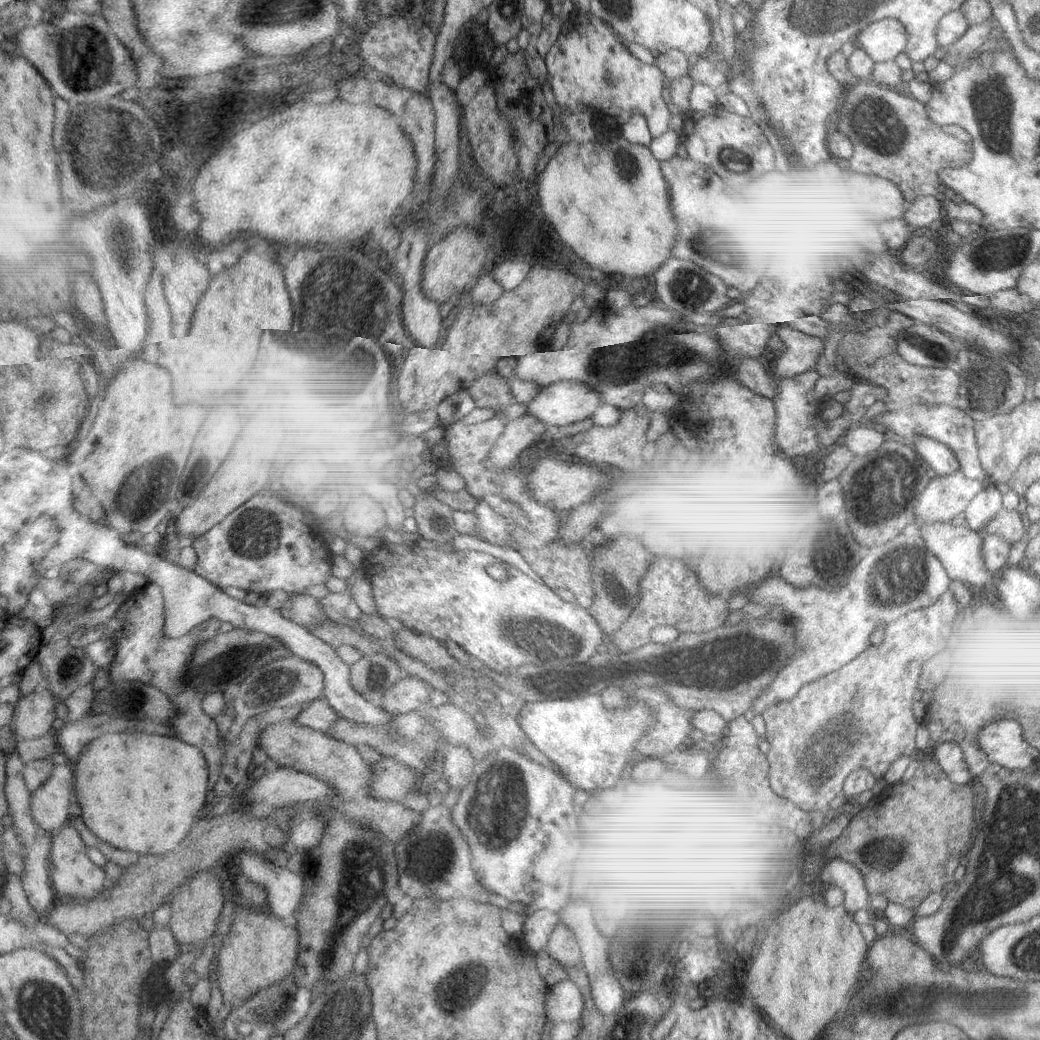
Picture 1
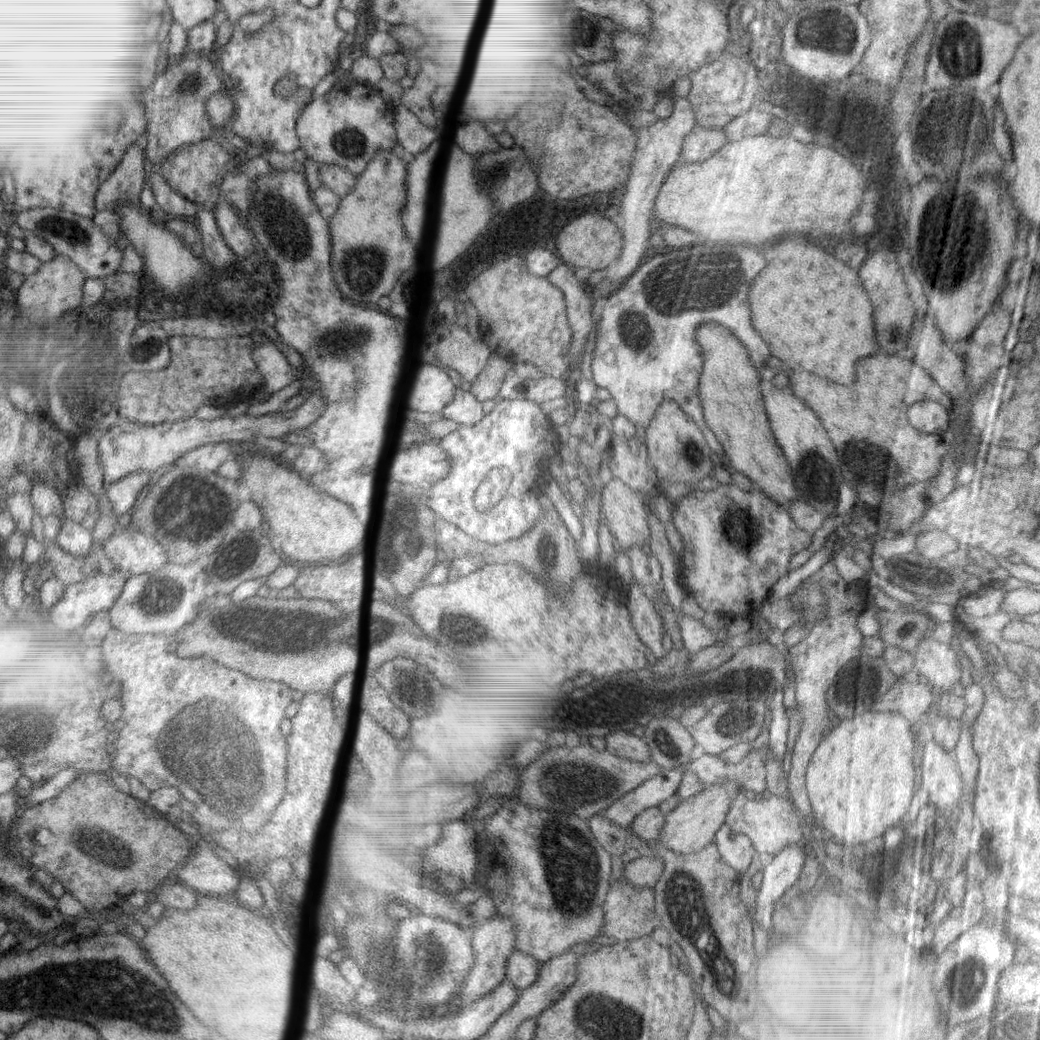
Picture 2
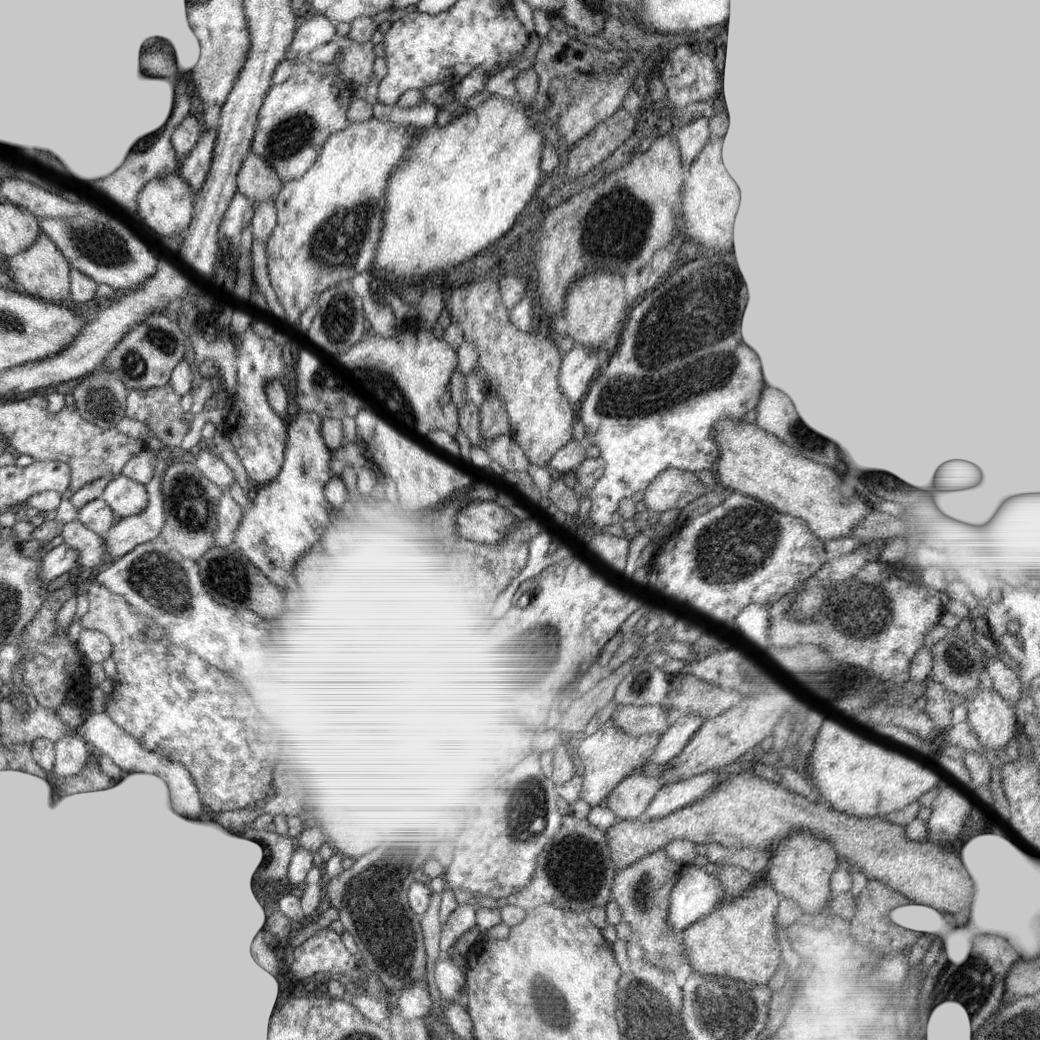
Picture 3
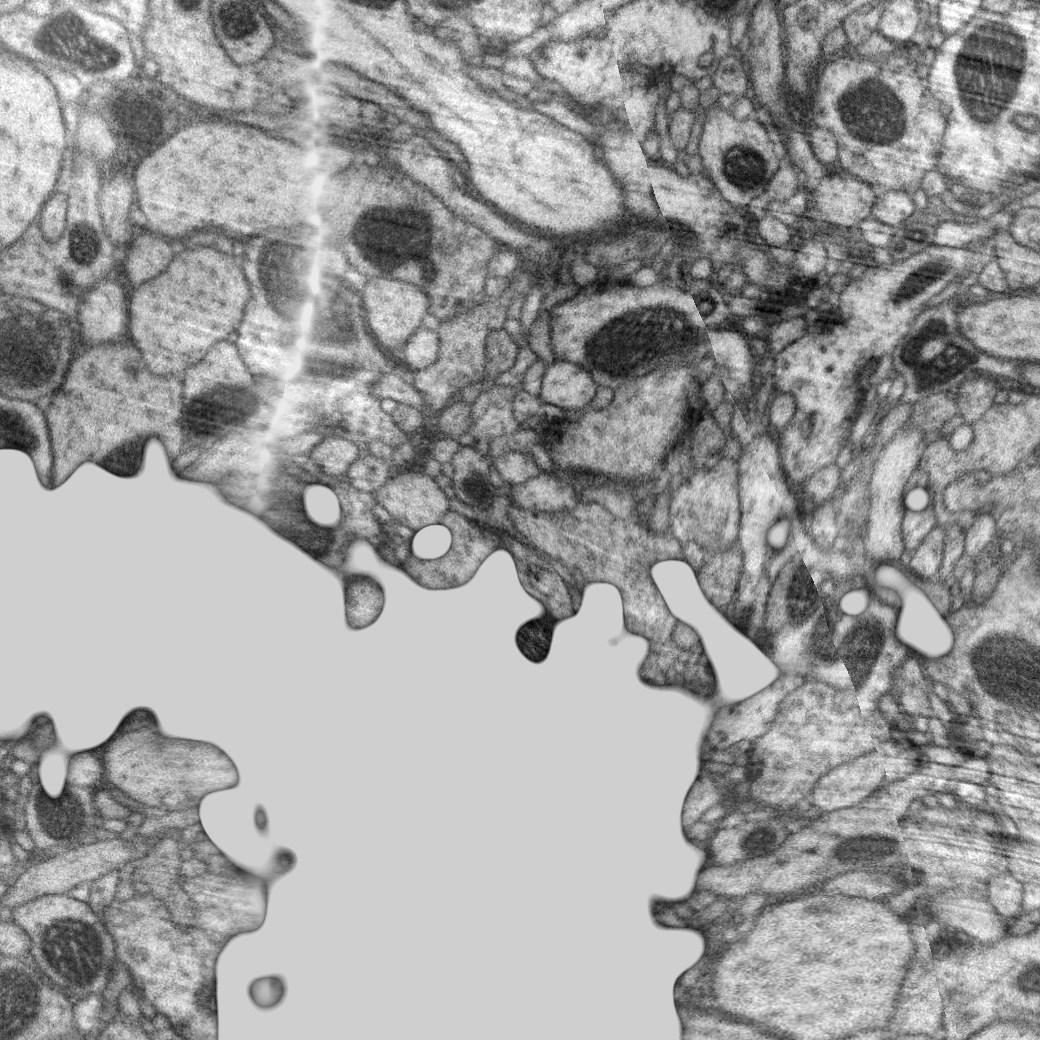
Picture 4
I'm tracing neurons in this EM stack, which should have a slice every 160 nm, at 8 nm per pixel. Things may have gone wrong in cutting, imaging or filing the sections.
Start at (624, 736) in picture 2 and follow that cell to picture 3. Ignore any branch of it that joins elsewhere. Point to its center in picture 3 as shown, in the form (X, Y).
(639, 721)

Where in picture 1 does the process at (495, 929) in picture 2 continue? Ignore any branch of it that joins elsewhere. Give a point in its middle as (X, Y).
(607, 994)

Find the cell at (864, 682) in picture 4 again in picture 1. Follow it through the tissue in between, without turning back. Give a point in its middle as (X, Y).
(833, 629)

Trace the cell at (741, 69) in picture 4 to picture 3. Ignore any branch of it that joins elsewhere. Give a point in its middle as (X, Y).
(315, 33)

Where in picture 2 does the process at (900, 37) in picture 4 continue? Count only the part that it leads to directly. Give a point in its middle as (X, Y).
(192, 3)

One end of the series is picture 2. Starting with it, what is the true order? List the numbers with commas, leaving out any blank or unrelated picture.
2, 1, 3, 4

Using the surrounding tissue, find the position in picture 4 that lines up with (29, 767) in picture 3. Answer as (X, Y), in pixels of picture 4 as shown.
(1018, 800)

